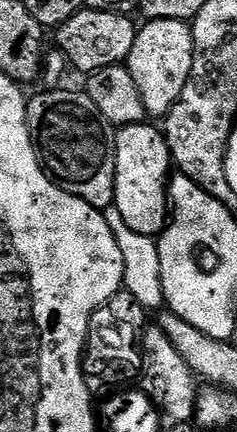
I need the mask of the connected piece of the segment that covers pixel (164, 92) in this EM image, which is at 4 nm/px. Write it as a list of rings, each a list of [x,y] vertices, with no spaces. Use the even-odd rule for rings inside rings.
[[[150,19],[144,25],[131,45],[127,66],[135,77],[139,97],[143,97],[146,116],[164,117],[177,104],[191,77],[193,28],[184,19]]]

